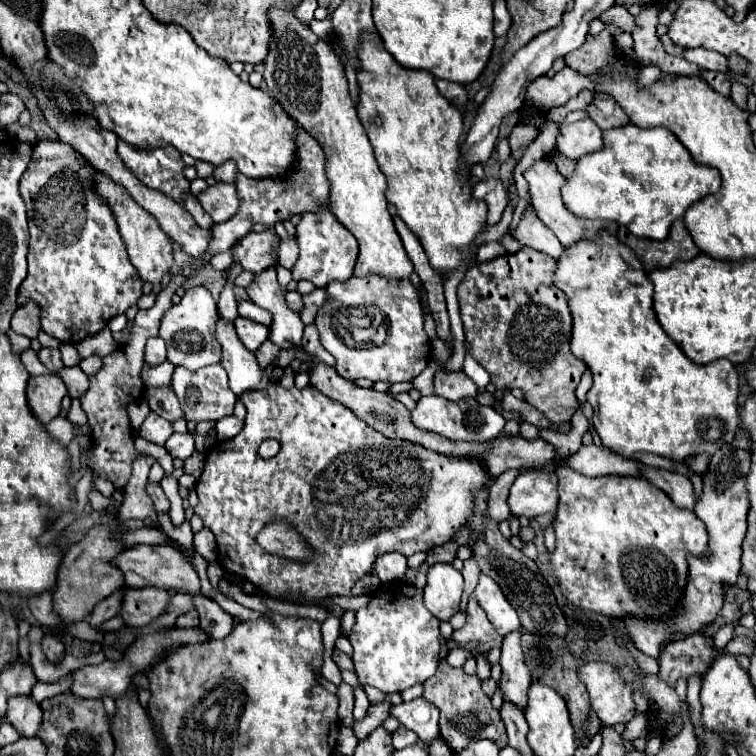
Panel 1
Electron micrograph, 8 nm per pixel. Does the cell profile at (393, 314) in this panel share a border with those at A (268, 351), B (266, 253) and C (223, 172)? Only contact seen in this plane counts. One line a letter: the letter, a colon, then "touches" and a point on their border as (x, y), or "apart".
A: apart
B: apart
C: apart

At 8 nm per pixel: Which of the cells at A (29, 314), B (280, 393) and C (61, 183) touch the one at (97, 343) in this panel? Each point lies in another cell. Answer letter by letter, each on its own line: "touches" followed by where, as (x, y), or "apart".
A: apart
B: apart
C: touches (91, 335)

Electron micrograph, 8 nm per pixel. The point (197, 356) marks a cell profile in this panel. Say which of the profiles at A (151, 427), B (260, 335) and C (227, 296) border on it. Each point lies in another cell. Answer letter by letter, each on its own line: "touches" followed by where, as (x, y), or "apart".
A: apart
B: apart
C: touches (218, 310)

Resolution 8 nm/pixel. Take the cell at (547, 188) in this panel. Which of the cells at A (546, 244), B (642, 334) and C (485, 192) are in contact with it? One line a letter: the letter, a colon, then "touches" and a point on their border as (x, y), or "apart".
A: touches (548, 227)
B: touches (585, 240)
C: apart

